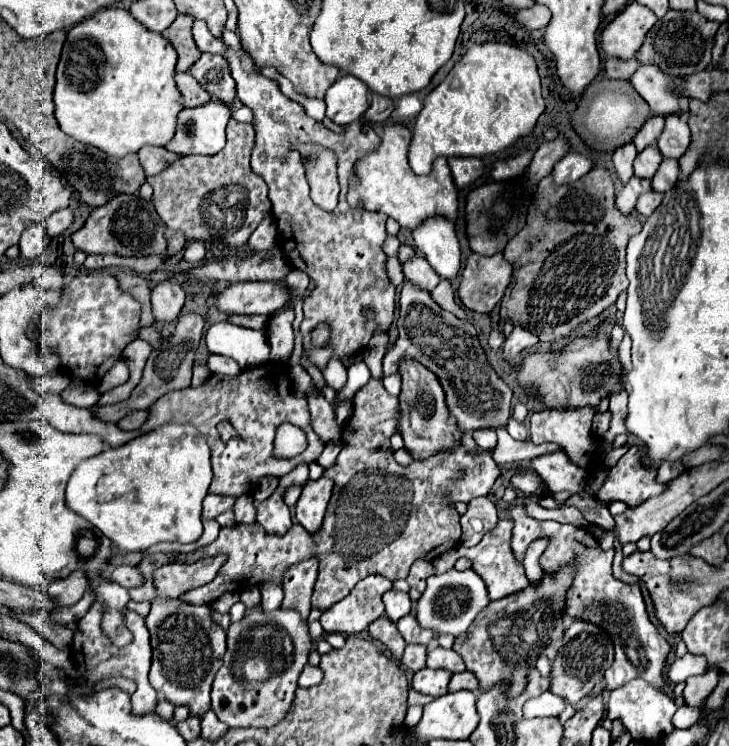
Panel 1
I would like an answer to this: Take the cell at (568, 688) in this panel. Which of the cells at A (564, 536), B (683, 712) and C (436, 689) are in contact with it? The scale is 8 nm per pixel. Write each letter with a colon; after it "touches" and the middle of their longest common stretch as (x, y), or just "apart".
A: touches (604, 633)
B: apart
C: apart

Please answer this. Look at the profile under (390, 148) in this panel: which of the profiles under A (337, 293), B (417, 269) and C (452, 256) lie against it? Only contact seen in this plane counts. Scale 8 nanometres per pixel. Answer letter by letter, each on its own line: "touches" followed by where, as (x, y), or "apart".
A: touches (352, 173)
B: apart
C: touches (432, 216)

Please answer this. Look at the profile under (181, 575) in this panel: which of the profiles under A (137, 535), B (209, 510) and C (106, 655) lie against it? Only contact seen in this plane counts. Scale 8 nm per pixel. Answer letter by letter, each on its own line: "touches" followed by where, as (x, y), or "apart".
A: apart
B: apart
C: touches (150, 658)

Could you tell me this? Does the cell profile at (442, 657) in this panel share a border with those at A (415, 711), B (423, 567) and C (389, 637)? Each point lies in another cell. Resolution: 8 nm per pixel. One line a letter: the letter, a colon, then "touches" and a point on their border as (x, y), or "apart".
A: apart
B: apart
C: apart

